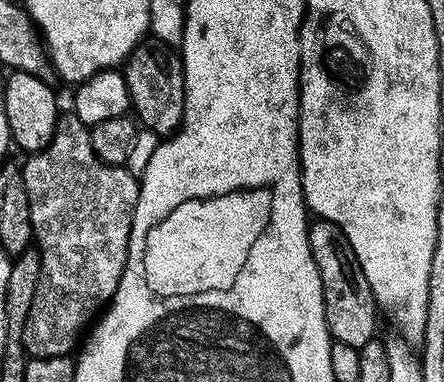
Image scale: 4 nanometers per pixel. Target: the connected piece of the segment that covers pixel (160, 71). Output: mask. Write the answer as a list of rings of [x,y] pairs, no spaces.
[[[140,46],[131,51],[121,71],[129,86],[133,116],[146,131],[160,138],[170,138],[183,125],[185,114],[185,78],[178,55],[167,57],[162,47]]]

